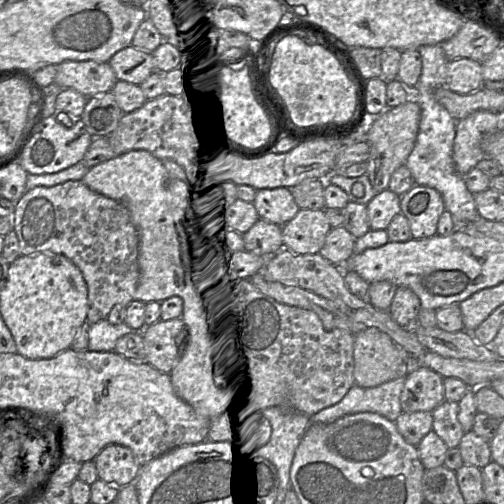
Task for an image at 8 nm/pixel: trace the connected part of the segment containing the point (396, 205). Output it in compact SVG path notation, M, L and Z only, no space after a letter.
M389 189L377 193L367 204L367 215L371 230L386 230L391 220L399 213L401 196Z

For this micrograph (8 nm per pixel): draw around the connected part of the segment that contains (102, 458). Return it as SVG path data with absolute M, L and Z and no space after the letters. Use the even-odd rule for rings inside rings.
M120 444L106 446L93 461L99 479L118 488L135 482L140 471L131 449Z

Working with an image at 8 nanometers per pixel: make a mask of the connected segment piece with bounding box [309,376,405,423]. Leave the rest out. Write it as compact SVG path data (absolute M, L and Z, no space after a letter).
M400 376L371 388L354 384L338 403L310 416L309 421L330 423L345 415L373 412L394 422L402 413L400 395L404 383L405 376Z

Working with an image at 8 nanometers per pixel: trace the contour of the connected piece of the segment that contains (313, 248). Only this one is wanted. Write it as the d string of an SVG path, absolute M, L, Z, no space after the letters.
M300 209L282 226L283 249L296 254L319 253L330 230L324 209Z

